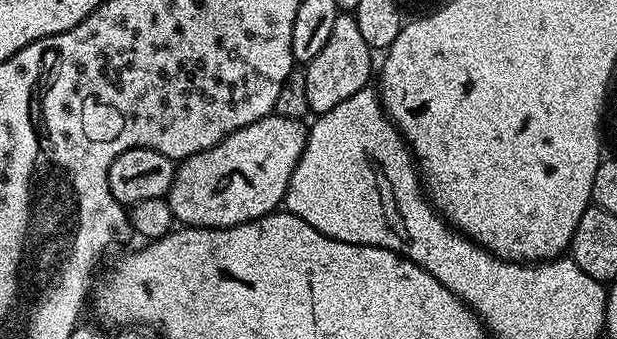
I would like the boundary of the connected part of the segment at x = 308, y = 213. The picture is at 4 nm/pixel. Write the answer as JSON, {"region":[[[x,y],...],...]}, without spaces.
{"region":[[[368,87],[357,91],[345,103],[333,107],[333,111],[316,116],[315,126],[310,126],[307,135],[307,146],[289,179],[289,187],[285,198],[286,212],[292,213],[297,219],[309,223],[321,235],[334,241],[365,247],[381,247],[388,249],[401,257],[408,257],[417,263],[426,273],[433,275],[437,283],[441,283],[448,291],[457,296],[466,296],[471,301],[471,289],[477,281],[481,289],[495,303],[499,295],[503,297],[535,297],[539,287],[563,287],[567,293],[579,293],[579,297],[593,297],[593,289],[585,281],[590,279],[577,267],[577,263],[569,255],[560,255],[542,263],[518,263],[505,261],[488,252],[481,245],[475,244],[470,238],[457,232],[445,220],[442,213],[431,204],[424,186],[421,184],[421,170],[415,160],[411,146],[403,140],[403,134],[396,129],[378,92]]]}

